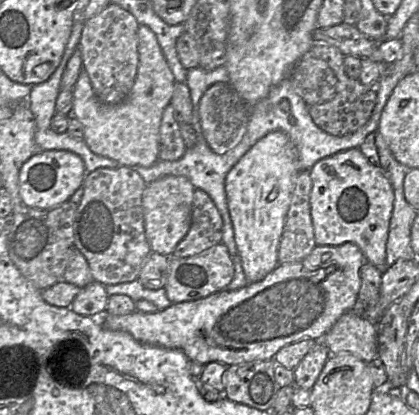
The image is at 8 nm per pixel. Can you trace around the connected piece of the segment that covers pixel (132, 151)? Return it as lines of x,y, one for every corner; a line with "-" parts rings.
140,25
139,29
138,29
138,40
139,40
138,41
138,52
139,52
138,71
137,71
135,83
133,85
131,92
130,92
129,96
127,97
127,99
124,102
117,104
117,105
108,105
108,104
101,102
94,93
90,78
89,78
87,72
83,69
83,61
82,61
82,71
73,88
73,109
72,109
72,117
76,118
77,120
79,120
82,123
82,125
84,127
84,138
83,139
93,153
95,153
99,156
113,159
113,160
119,162
123,166
132,167
132,168
138,167
138,166
150,167
150,166
154,165
158,160
160,160
159,159
159,140
160,140
161,119
162,119
162,115
163,115
165,108
168,105
170,105
170,103
171,103
174,87
176,84
174,75
169,67
169,64
163,54
163,51
159,45
159,42
157,40
156,35
154,34
154,32
148,26

